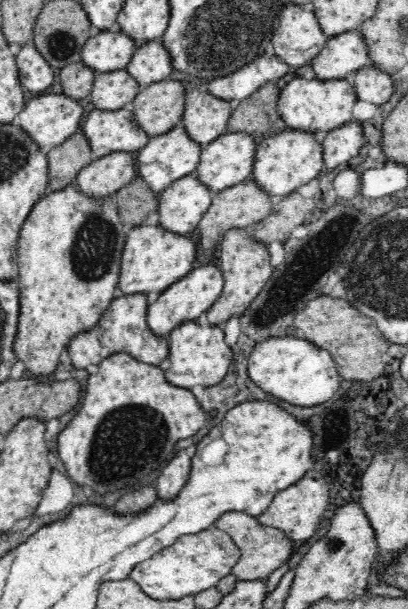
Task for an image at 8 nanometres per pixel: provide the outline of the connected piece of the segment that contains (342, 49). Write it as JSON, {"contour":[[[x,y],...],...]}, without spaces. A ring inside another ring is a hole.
{"contour":[[[357,30],[345,31],[328,37],[327,44],[312,60],[316,75],[331,79],[334,76],[352,76],[363,64],[371,63],[363,33]]]}

